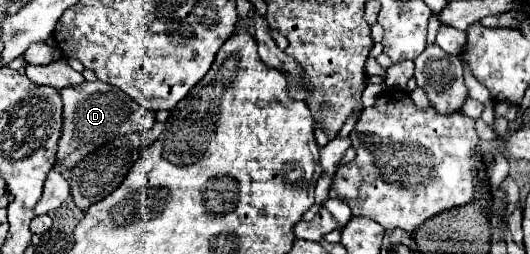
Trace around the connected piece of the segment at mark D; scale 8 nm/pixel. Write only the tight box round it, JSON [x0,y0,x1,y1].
[57,80,155,170]

